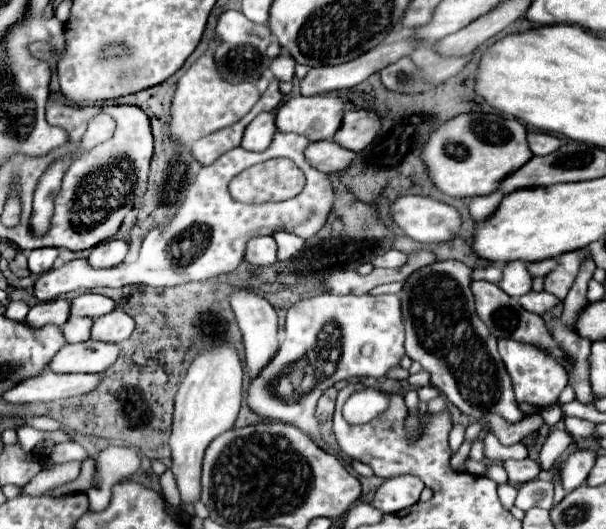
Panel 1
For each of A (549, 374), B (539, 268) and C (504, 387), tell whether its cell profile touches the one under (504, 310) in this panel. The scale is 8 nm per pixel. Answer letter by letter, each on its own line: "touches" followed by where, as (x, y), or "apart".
A: touches (533, 344)
B: apart
C: touches (477, 312)

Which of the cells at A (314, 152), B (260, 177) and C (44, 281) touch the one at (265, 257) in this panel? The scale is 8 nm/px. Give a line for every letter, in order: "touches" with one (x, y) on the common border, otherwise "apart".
A: apart
B: apart
C: touches (249, 240)

